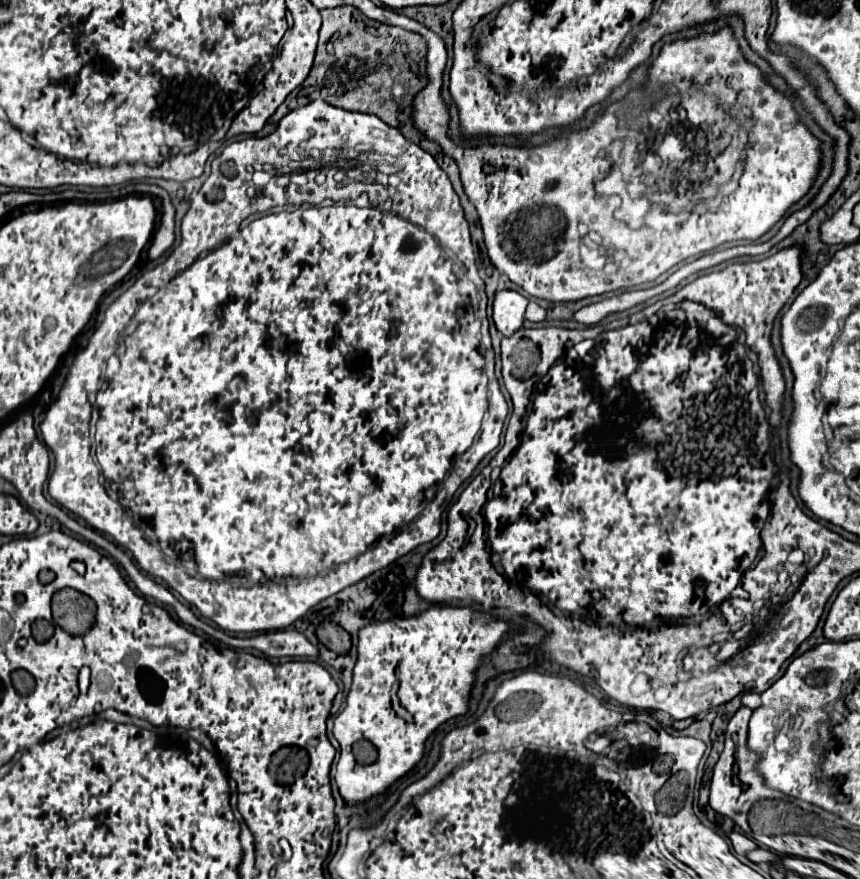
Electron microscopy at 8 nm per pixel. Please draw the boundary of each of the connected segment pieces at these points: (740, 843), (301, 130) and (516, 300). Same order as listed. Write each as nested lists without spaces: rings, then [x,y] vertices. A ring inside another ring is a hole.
[[[730,833],[730,841],[732,841],[732,847],[734,847],[734,851],[738,853],[738,855],[748,855],[750,851],[754,851],[754,849],[758,849],[758,845],[754,843],[754,841],[750,841],[746,835],[742,835],[742,833]]]
[[[316,99],[300,109],[290,111],[286,117],[282,117],[282,121],[278,123],[278,129],[272,135],[262,137],[262,139],[250,137],[250,139],[234,141],[226,145],[224,151],[212,161],[210,177],[204,181],[202,189],[198,191],[188,213],[182,219],[180,245],[168,255],[168,259],[162,265],[157,265],[141,275],[120,299],[116,299],[108,307],[104,323],[96,329],[96,333],[90,337],[88,347],[80,353],[78,363],[84,365],[84,369],[74,371],[72,375],[68,373],[66,391],[60,391],[56,403],[48,409],[46,419],[40,425],[40,431],[42,431],[42,439],[46,447],[54,453],[54,461],[56,461],[54,471],[48,481],[50,497],[58,501],[62,507],[66,507],[68,511],[72,511],[74,515],[82,517],[96,531],[108,535],[120,547],[128,549],[142,571],[166,581],[168,587],[178,591],[192,607],[198,609],[202,617],[214,621],[224,631],[262,633],[262,631],[286,629],[322,599],[390,565],[392,561],[406,555],[414,547],[422,543],[430,543],[440,533],[440,517],[442,517],[444,507],[448,505],[448,499],[472,475],[480,459],[486,457],[500,443],[500,431],[508,415],[508,409],[498,389],[498,379],[492,367],[494,365],[492,355],[488,355],[488,361],[486,361],[488,379],[484,375],[484,353],[480,351],[480,319],[476,315],[478,291],[476,291],[476,285],[470,283],[466,275],[466,267],[462,267],[462,263],[458,261],[474,263],[474,251],[470,243],[468,223],[460,207],[460,199],[454,193],[448,175],[438,167],[438,163],[434,161],[430,153],[422,151],[418,145],[404,139],[398,129],[388,127],[376,115],[344,111],[322,99]],[[362,139],[364,139],[366,149],[396,157],[396,169],[398,169],[396,175],[400,177],[400,185],[396,187],[396,193],[390,197],[392,211],[396,215],[380,207],[362,209],[362,207],[340,203],[340,205],[330,205],[330,207],[294,209],[290,211],[290,215],[262,215],[260,219],[252,221],[248,227],[240,227],[240,223],[252,215],[252,199],[248,197],[248,187],[252,187],[252,173],[248,171],[248,165],[266,163],[262,157],[268,157],[268,147],[282,147],[282,157],[302,159],[302,171],[322,169],[322,167],[348,169],[348,167],[354,167],[352,151],[354,155],[362,151]],[[440,481],[442,481],[442,487],[436,493],[436,485]]]
[[[510,289],[496,291],[496,295],[494,295],[494,323],[504,337],[512,335],[518,327],[522,327],[526,305],[528,305],[528,299],[516,291],[510,291]]]

